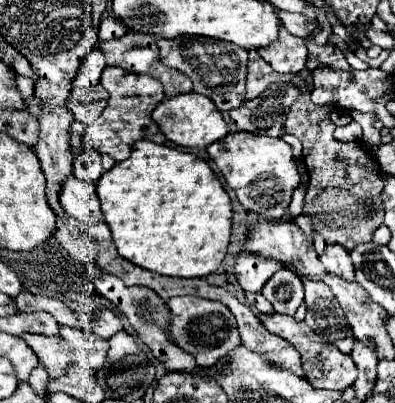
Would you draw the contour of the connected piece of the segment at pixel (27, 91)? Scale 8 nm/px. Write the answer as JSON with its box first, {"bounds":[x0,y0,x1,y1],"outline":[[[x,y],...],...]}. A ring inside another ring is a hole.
{"bounds":[16,76,34,100],"outline":[[[16,76],[16,86],[20,90],[22,100],[28,100],[30,94],[34,94],[34,82],[28,80],[28,78],[24,78],[24,76]]]}

